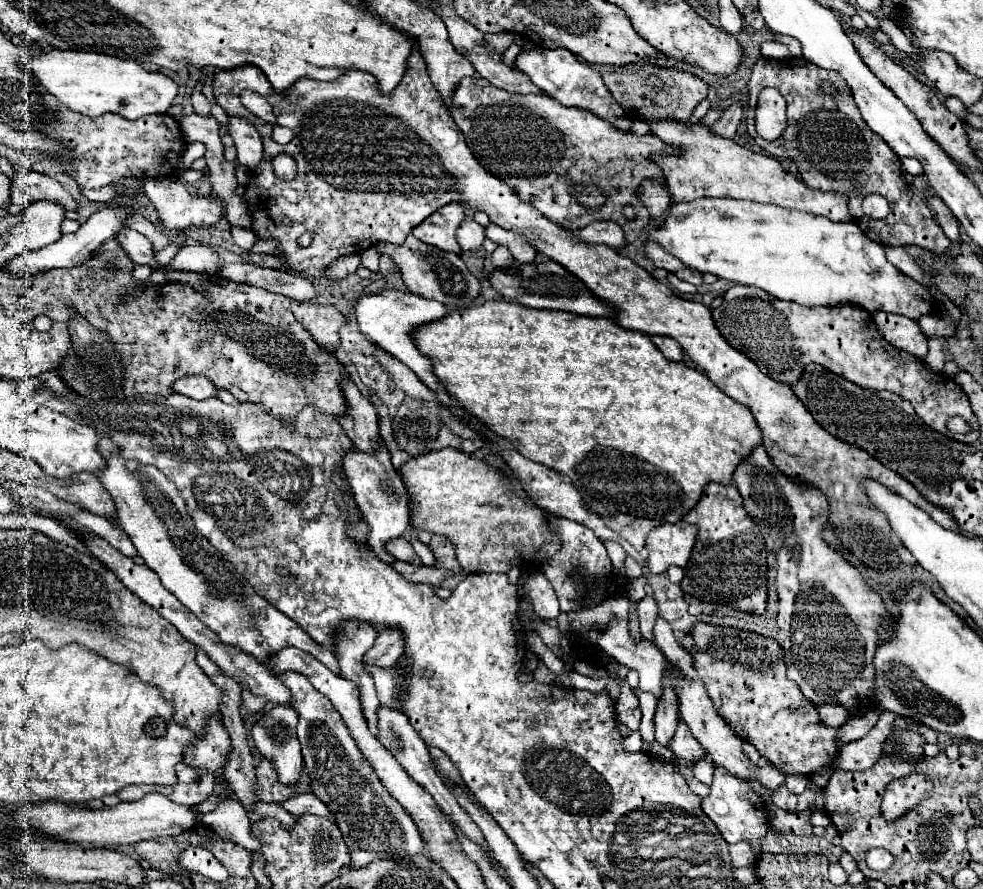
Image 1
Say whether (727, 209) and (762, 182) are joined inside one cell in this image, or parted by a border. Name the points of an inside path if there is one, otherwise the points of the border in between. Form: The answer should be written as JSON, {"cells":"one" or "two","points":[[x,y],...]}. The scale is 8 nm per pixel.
{"cells":"two","points":[[676,203],[694,201],[703,197],[735,198],[751,200],[752,202],[762,204],[775,204],[790,210],[808,212]]}

